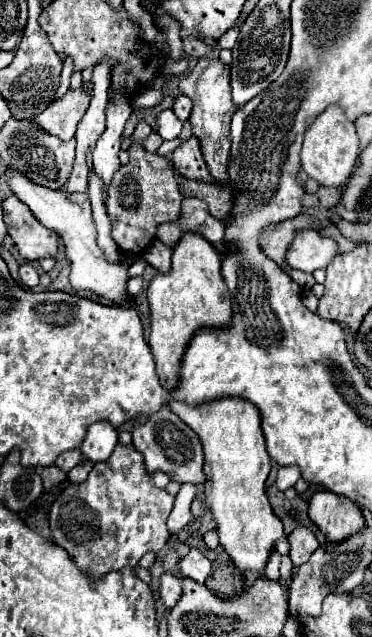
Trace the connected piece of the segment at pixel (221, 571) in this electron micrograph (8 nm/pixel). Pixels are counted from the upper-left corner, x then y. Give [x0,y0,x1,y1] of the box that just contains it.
[204,546,244,598]

